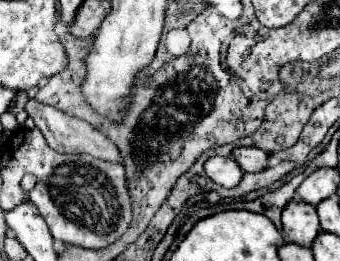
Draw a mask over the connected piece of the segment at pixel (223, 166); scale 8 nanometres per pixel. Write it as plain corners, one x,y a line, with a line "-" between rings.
213,156
205,162
205,174
219,186
235,188
243,176
239,164
233,158
225,156

